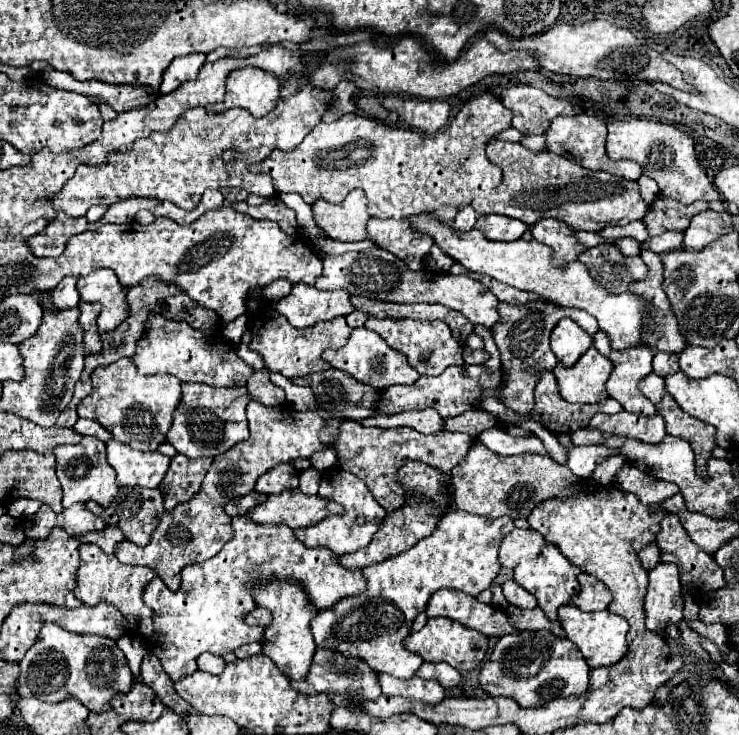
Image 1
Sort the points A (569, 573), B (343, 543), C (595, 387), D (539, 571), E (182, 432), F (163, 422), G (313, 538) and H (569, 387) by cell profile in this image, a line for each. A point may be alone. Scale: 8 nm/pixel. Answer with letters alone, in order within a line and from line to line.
A D
B G
C H
E
F

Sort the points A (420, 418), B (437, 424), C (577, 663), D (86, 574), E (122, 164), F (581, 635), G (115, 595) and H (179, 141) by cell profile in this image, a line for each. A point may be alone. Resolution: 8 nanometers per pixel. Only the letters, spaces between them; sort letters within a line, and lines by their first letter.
A B
C
D G
E H
F

